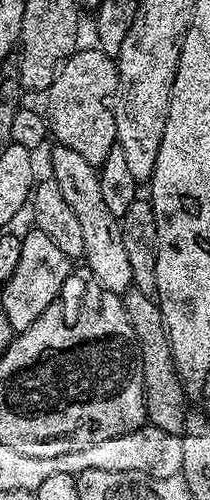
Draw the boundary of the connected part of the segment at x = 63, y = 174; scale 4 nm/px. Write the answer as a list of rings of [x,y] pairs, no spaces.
[[[52,146],[51,171],[50,174],[61,185],[61,193],[73,209],[77,221],[85,236],[85,253],[83,259],[91,270],[90,278],[99,283],[109,293],[122,296],[126,291],[132,290],[135,286],[133,281],[133,269],[129,266],[129,256],[125,254],[125,240],[121,237],[120,218],[109,211],[105,205],[104,195],[101,193],[100,172],[85,157],[73,153],[73,149]]]

